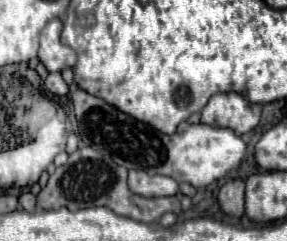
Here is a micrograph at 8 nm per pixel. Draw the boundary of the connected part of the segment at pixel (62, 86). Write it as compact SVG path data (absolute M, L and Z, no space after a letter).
M60 72L48 74L48 78L46 78L44 84L46 84L46 88L48 88L52 94L56 94L56 96L66 96L66 94L68 94L68 86L66 86L66 82L62 80Z

